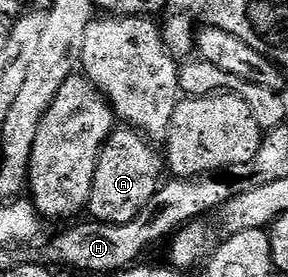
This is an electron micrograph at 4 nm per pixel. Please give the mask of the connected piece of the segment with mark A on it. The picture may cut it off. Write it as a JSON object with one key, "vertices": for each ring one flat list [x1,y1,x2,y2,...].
{"vertices":[[131,127,117,128,109,135,108,142,105,143,104,148,100,151,98,167,94,173,94,187,90,191,90,199,88,200,87,212,95,220,124,225,130,223,150,203,151,197,162,186,162,178,160,179,160,176,166,173,165,158,162,156,161,150,159,153,155,148,159,149,143,133,138,133]]}

